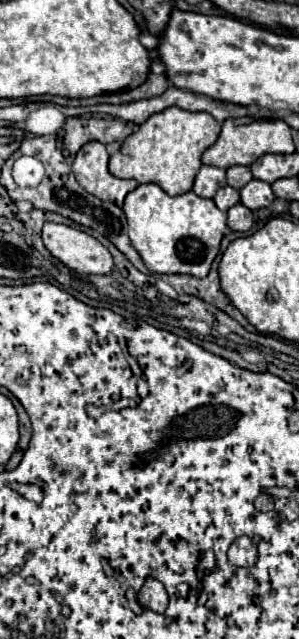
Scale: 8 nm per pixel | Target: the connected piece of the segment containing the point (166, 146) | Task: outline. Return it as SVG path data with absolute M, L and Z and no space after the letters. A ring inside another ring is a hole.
M169 107L151 115L109 159L109 171L119 179L137 179L139 183L157 183L167 195L183 195L191 191L201 155L219 137L221 125L209 113L191 113Z

